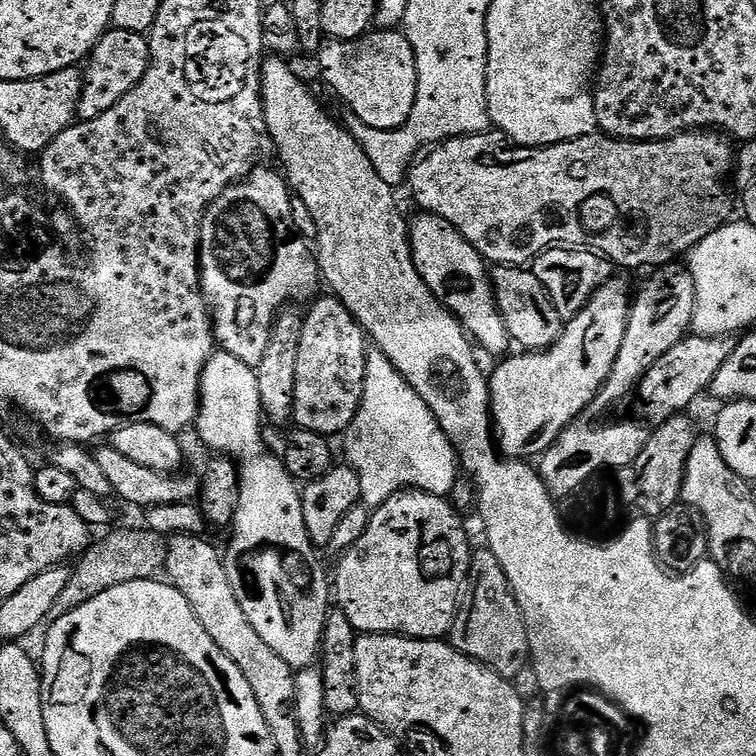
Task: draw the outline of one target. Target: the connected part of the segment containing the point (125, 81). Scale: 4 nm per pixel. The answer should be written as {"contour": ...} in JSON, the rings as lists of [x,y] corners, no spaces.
{"contour":[[[109,27],[108,31],[94,46],[82,68],[84,85],[80,91],[80,101],[76,114],[80,120],[93,120],[98,114],[106,114],[110,106],[118,106],[146,74],[150,58],[149,37],[143,32],[131,32],[121,28]]]}

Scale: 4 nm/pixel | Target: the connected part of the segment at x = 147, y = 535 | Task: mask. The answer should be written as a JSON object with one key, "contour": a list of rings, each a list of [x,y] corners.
{"contour":[[[147,527],[120,528],[108,533],[98,542],[93,541],[87,551],[78,559],[78,563],[71,569],[70,580],[66,582],[65,589],[58,594],[49,613],[38,622],[33,629],[26,632],[18,643],[22,650],[28,655],[30,661],[41,665],[46,654],[46,640],[49,630],[54,622],[65,617],[78,606],[85,605],[90,598],[105,593],[116,585],[124,585],[126,582],[155,579],[167,567],[168,562],[168,540],[165,535],[152,531]]]}

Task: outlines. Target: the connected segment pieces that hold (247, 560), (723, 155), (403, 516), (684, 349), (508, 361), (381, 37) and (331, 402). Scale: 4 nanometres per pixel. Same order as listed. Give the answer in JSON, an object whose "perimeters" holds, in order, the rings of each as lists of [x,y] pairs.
{"perimeters":[[[[223,350],[213,351],[212,356],[205,363],[205,368],[201,374],[200,404],[194,423],[194,431],[196,430],[197,434],[200,435],[200,440],[206,447],[213,448],[213,453],[223,454],[229,460],[235,460],[240,470],[241,488],[238,514],[234,514],[230,525],[230,532],[233,532],[232,545],[229,546],[228,552],[226,548],[224,565],[230,574],[230,586],[234,586],[234,595],[238,598],[242,611],[246,613],[246,618],[250,618],[250,626],[254,626],[254,630],[258,630],[258,638],[262,638],[262,642],[266,642],[266,646],[270,646],[270,650],[274,650],[274,654],[278,654],[278,658],[282,658],[282,662],[286,662],[294,670],[299,670],[313,667],[322,652],[324,624],[330,615],[330,607],[328,608],[328,600],[330,604],[330,572],[329,569],[328,572],[324,569],[323,562],[316,557],[318,549],[313,544],[310,534],[306,530],[306,522],[302,518],[301,485],[293,480],[292,475],[285,470],[283,459],[277,453],[275,456],[274,453],[268,452],[267,446],[264,445],[264,423],[264,411],[262,410],[262,402],[258,398],[258,378],[256,377],[255,368],[246,366],[246,362],[238,362],[238,358],[234,358],[234,354]]],[[[693,130],[680,132],[668,140],[616,140],[612,136],[593,134],[577,140],[567,140],[561,144],[550,144],[546,148],[522,148],[507,146],[499,148],[496,144],[488,144],[489,137],[484,134],[471,136],[455,136],[453,140],[445,140],[437,144],[423,158],[417,159],[411,172],[408,173],[407,187],[412,187],[412,196],[416,204],[425,213],[446,218],[458,231],[480,251],[481,256],[489,265],[515,264],[517,266],[531,265],[540,253],[547,248],[557,246],[583,246],[598,252],[611,260],[613,265],[624,268],[648,268],[656,270],[661,266],[671,265],[683,257],[706,234],[718,230],[729,223],[732,204],[724,193],[724,175],[731,173],[734,168],[734,144],[727,135],[716,130]]],[[[416,488],[396,492],[382,507],[373,511],[366,534],[339,557],[336,572],[334,568],[334,600],[340,603],[337,604],[339,611],[357,633],[387,632],[413,636],[415,640],[444,640],[451,633],[474,555],[464,520],[456,513],[452,502]]],[[[689,334],[679,340],[650,370],[644,375],[635,389],[637,417],[643,418],[649,425],[665,424],[670,418],[689,411],[688,407],[699,398],[703,392],[711,389],[718,370],[722,370],[722,362],[730,358],[734,347],[730,336],[697,336]]],[[[613,278],[599,288],[586,302],[586,306],[567,321],[554,346],[541,352],[521,351],[521,356],[508,354],[488,376],[488,389],[492,399],[492,422],[494,439],[503,455],[508,458],[539,458],[570,425],[577,423],[580,416],[596,403],[596,395],[608,381],[610,370],[622,350],[622,338],[626,338],[626,326],[630,322],[630,310],[634,288],[624,280]]],[[[372,30],[356,40],[325,39],[318,53],[320,72],[336,96],[361,122],[374,130],[401,128],[414,110],[416,51],[400,30]]],[[[335,294],[327,295],[313,299],[312,309],[307,309],[304,318],[302,338],[298,342],[292,418],[295,427],[336,438],[347,432],[354,422],[354,414],[358,414],[366,382],[370,341],[344,303]]]]}

